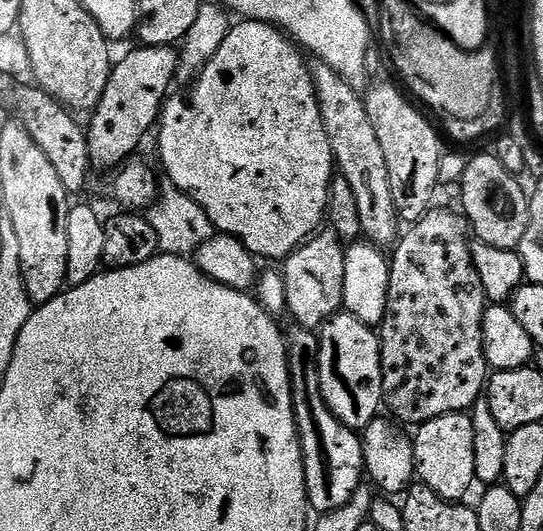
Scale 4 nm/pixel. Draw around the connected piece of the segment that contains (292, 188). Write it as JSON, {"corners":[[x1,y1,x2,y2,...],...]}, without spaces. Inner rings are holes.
{"corners":[[243,19,238,23,240,25,235,23,230,26,227,38,217,48,217,53,209,59,208,65,201,70,193,84,182,91,172,92,163,102,157,122,159,157,163,160,163,169,167,172,168,179,171,180,168,182,179,192,186,193,195,200,218,232,236,237,248,251,255,254,256,258,279,257,279,259,286,259,308,238,314,237,320,226,324,224,331,179,337,173,336,163,333,151,330,149,329,137,326,135,325,126,322,123,318,95,315,93,311,70,308,62,303,62,304,54,297,48,296,42,287,33,280,31,276,26,267,24,266,21]]}

